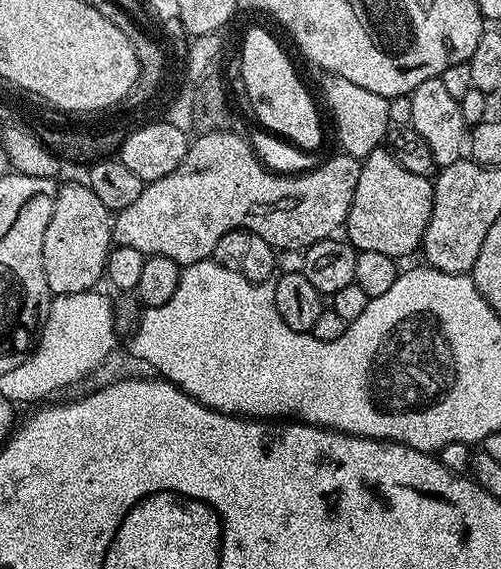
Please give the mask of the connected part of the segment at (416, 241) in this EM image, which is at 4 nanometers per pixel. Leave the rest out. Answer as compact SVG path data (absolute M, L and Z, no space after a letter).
M386 148L372 151L367 158L361 159L361 163L356 196L352 196L352 208L346 217L345 237L359 252L384 252L384 256L403 260L422 245L422 237L432 216L433 181L408 172L408 168L404 168L404 164L400 164L400 160Z

